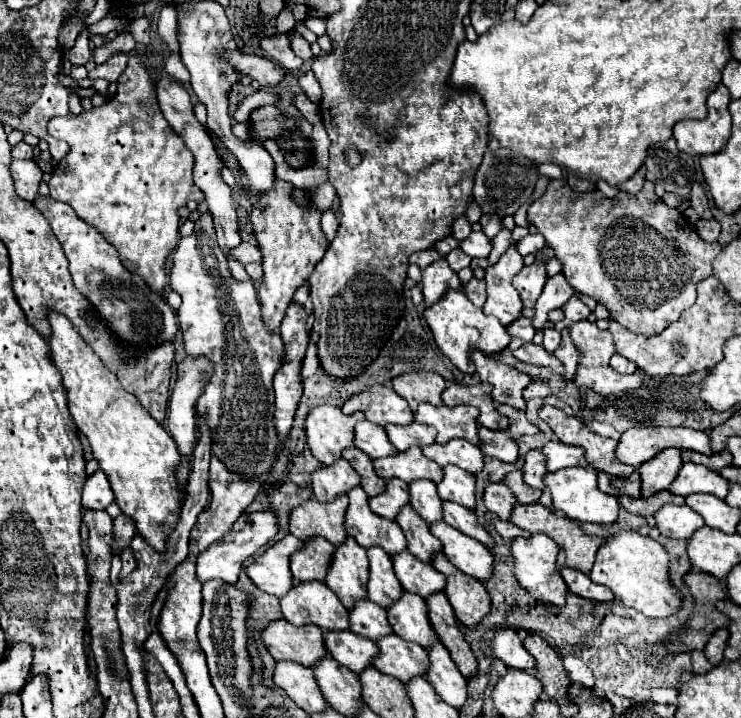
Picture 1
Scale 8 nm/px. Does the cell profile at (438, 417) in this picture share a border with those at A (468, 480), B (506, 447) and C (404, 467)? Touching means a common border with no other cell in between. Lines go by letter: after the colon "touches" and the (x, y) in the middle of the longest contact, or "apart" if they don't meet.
A: apart
B: touches (477, 435)
C: apart

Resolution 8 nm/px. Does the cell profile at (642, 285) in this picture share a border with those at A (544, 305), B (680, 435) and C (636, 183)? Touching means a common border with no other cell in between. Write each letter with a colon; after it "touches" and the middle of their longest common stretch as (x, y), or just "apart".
A: touches (568, 282)
B: apart
C: touches (636, 193)

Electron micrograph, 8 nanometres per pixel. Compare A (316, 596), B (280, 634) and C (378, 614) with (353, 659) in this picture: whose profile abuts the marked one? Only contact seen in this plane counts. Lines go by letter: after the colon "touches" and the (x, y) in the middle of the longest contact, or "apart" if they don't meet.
A: touches (335, 630)
B: touches (324, 643)
C: touches (362, 635)

